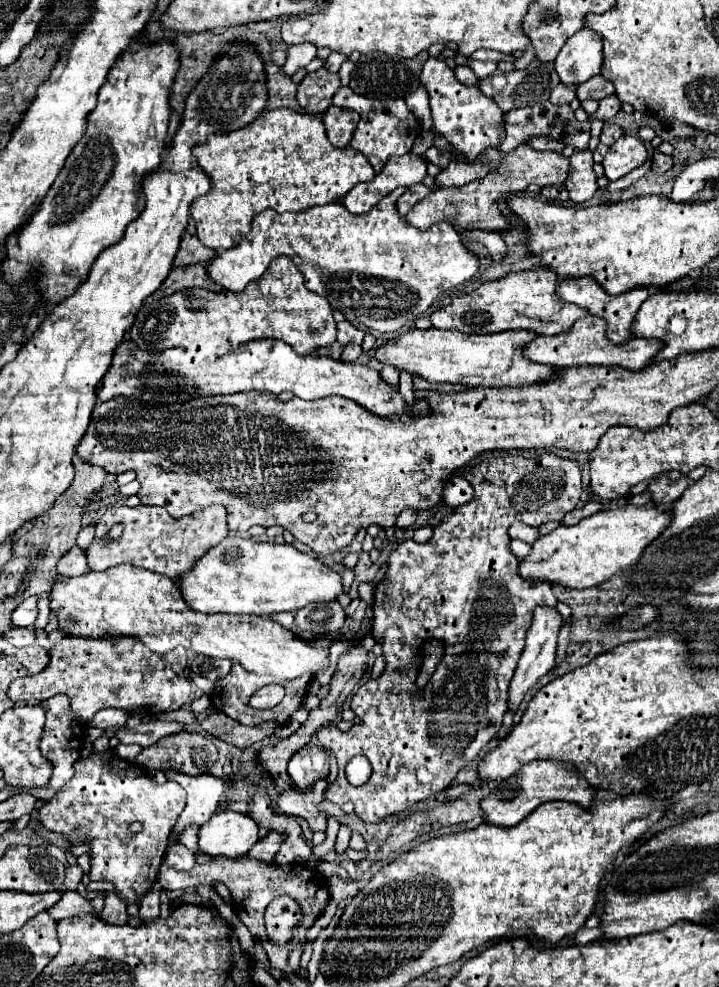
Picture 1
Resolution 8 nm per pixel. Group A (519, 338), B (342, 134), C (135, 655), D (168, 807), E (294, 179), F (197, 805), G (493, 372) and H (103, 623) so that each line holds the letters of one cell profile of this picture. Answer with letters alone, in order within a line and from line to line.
A G
B
C
D
E
F
H

